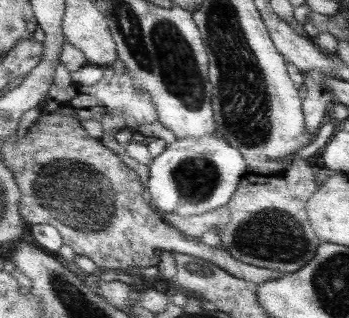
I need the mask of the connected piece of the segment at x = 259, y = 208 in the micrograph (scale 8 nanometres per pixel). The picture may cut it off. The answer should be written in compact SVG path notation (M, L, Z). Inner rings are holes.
M292 156L292 164L286 170L266 176L246 174L238 182L234 196L230 196L222 208L178 220L174 228L184 232L184 236L192 236L192 240L198 240L206 232L216 232L222 242L220 248L230 252L232 258L256 268L290 274L308 264L320 246L320 240L314 236L306 216L306 200L316 190L318 186L308 162Z

